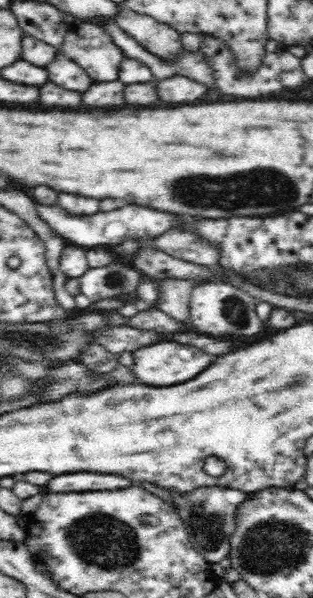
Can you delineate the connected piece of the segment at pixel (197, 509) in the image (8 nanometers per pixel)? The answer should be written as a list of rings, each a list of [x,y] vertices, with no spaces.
[[[221,486],[195,488],[193,492],[188,494],[181,494],[176,490],[167,491],[174,498],[176,508],[173,507],[173,509],[179,513],[183,524],[185,524],[193,548],[199,551],[199,554],[202,554],[210,564],[213,562],[226,563],[230,551],[228,538],[237,528],[236,512],[238,506],[244,500],[250,499],[256,491],[249,493]]]

